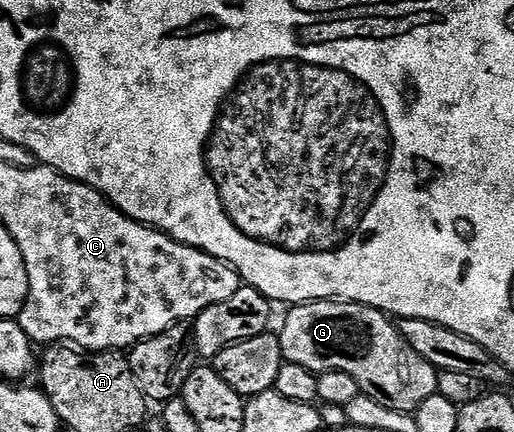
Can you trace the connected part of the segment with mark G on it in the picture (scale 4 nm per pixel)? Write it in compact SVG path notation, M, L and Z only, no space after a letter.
M314 300L290 307L288 312L289 317L286 318L285 325L279 329L281 349L288 363L303 366L303 370L311 370L318 374L351 374L351 378L359 382L364 395L400 412L416 413L421 403L438 393L438 369L428 364L419 354L415 354L415 350L411 350L411 346L401 336L400 327L378 308L368 308L365 304L351 304L343 300Z

